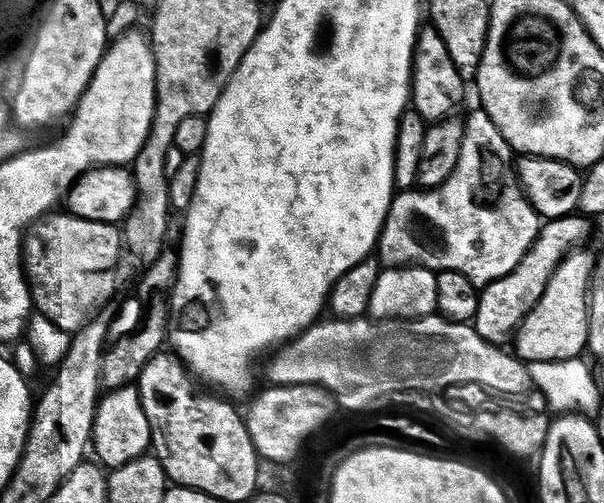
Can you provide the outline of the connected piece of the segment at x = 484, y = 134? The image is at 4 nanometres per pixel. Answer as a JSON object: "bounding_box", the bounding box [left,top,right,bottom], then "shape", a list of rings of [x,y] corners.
{"bounding_box":[378,110,542,286],"shape":[[[476,110],[476,113],[472,117],[467,117],[464,126],[464,137],[462,138],[462,158],[458,158],[458,166],[454,169],[454,174],[450,174],[450,178],[446,178],[446,182],[437,188],[400,190],[392,197],[392,205],[390,206],[388,217],[384,223],[384,229],[380,235],[378,260],[385,269],[419,266],[428,268],[431,272],[437,274],[442,272],[457,272],[458,274],[466,274],[466,278],[470,278],[470,282],[474,282],[477,286],[487,286],[493,284],[498,278],[506,278],[506,274],[510,274],[516,269],[518,262],[522,262],[522,258],[526,258],[526,254],[534,246],[541,227],[542,217],[533,210],[532,203],[524,197],[524,191],[520,188],[520,179],[516,177],[516,165],[511,146],[506,142],[506,138],[502,138],[498,126],[494,126],[494,122],[490,122],[490,118],[486,113],[482,110]]]}

